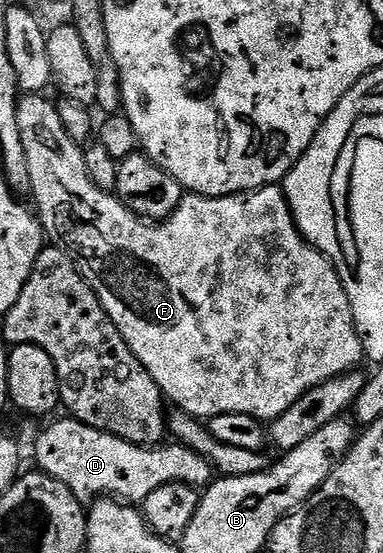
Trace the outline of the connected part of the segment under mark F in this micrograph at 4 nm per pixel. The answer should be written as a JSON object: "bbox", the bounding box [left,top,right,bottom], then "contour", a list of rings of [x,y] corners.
{"bbox":[17,94,364,422],"contour":[[[23,94],[17,106],[17,127],[21,129],[21,143],[25,145],[25,155],[29,158],[30,195],[35,196],[34,211],[43,226],[46,239],[72,256],[80,274],[97,294],[101,306],[105,306],[105,314],[109,314],[109,318],[113,318],[113,326],[121,330],[121,338],[125,338],[129,350],[133,350],[141,366],[145,366],[153,382],[157,382],[164,397],[170,403],[172,400],[178,411],[187,412],[196,418],[210,418],[217,414],[249,414],[261,422],[270,422],[285,414],[285,410],[289,410],[303,394],[319,383],[358,369],[361,365],[359,363],[364,363],[361,338],[357,334],[353,310],[349,306],[349,294],[345,294],[345,286],[331,265],[330,258],[317,251],[299,233],[282,187],[255,188],[251,192],[236,192],[233,196],[187,194],[171,216],[158,222],[144,220],[136,212],[129,211],[118,196],[101,191],[93,178],[89,178],[89,170],[85,170],[83,148],[75,144],[69,134],[65,134],[58,107],[52,101],[50,104],[45,97],[43,94]]]}

